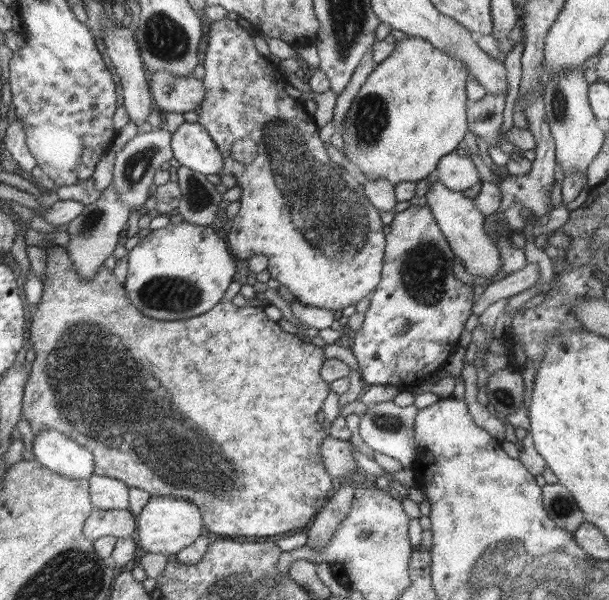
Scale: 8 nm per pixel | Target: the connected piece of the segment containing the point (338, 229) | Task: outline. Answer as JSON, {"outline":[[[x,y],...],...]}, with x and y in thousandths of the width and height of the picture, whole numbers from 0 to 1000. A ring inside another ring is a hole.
{"outline":[[[371,28],[346,38],[340,65],[332,105],[337,158],[319,185],[366,258],[368,277],[355,290],[361,297],[381,292],[396,313],[394,350],[373,393],[383,425],[406,433],[417,425],[440,428],[445,472],[468,477],[498,508],[545,520],[585,508],[616,487],[626,470],[626,442],[631,442],[626,432],[634,412],[622,348],[606,338],[593,305],[580,295],[563,295],[567,285],[547,275],[524,232],[517,197],[507,195],[509,188],[491,168],[471,162],[461,148],[465,125],[422,88],[415,62],[406,52]],[[511,202],[514,218],[494,218],[494,208],[504,215]]]}

